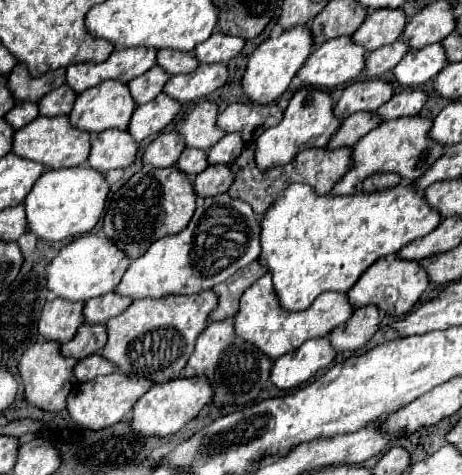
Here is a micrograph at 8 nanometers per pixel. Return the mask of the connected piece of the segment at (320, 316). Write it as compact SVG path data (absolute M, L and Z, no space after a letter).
M270 275L260 277L240 299L240 309L234 317L234 331L240 339L246 343L252 343L256 349L260 349L264 355L268 355L272 361L278 357L298 349L308 339L326 337L334 327L346 323L350 315L354 313L352 305L348 303L344 293L322 293L314 299L314 303L300 313L288 313L278 307L272 279Z

